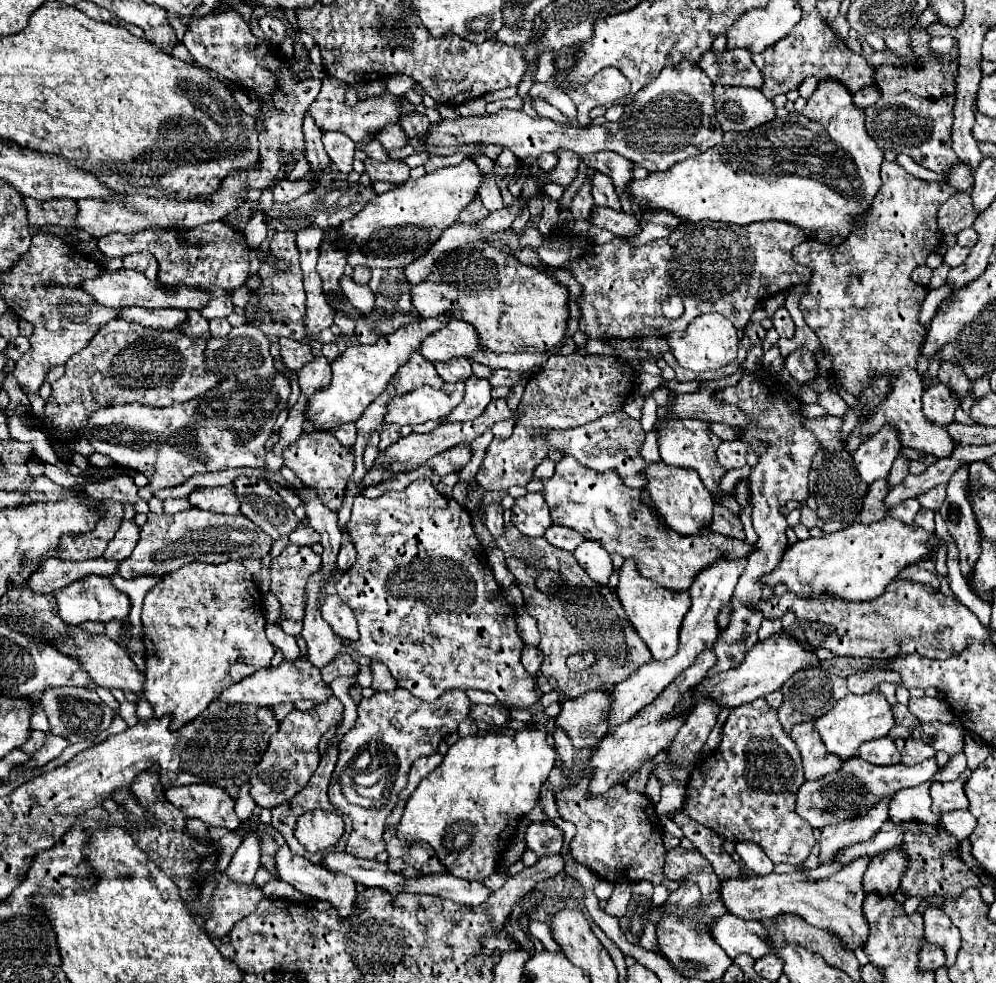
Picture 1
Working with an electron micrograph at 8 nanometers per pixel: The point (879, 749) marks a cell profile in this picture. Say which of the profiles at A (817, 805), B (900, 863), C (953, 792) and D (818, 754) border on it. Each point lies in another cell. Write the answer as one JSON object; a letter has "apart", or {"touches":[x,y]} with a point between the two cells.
{"A":{"touches":[877,764]},"B":"apart","C":"apart","D":"apart"}

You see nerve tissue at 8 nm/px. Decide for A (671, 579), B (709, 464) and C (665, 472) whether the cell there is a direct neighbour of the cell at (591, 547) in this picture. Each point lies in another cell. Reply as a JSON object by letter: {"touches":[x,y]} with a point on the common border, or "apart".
{"A":{"touches":[600,544]},"B":"apart","C":"apart"}

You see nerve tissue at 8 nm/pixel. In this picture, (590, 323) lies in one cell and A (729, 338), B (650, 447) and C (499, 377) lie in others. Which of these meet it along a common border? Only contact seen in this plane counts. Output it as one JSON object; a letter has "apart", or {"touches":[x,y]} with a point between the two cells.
{"A":{"touches":[703,314]},"B":"apart","C":"apart"}

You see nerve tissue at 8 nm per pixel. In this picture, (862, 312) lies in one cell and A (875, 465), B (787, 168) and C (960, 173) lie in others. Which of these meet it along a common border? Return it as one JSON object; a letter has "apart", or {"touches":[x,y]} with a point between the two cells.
{"A":{"touches":[882,427]},"B":{"touches":[860,219]},"C":{"touches":[951,186]}}

